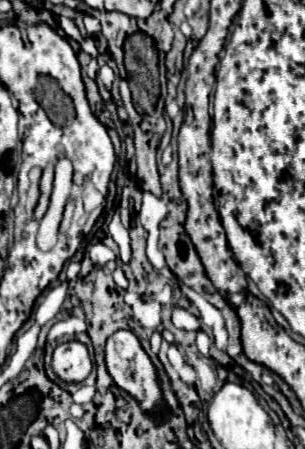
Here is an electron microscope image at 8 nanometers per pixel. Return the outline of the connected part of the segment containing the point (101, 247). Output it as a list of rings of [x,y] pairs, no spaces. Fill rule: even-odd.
[[[98,242],[89,247],[89,257],[93,261],[93,263],[104,266],[109,261],[116,260],[116,254],[109,249],[102,242]]]

